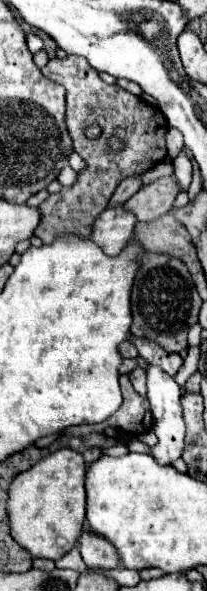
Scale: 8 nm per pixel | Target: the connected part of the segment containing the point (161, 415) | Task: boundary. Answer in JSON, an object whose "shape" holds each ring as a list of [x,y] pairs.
{"shape":[[[148,364],[148,368],[146,368],[146,386],[148,386],[148,400],[152,406],[152,414],[154,414],[154,432],[158,436],[158,444],[152,446],[152,458],[158,460],[158,464],[162,464],[162,466],[170,466],[184,452],[186,426],[184,426],[182,406],[180,406],[182,392],[180,392],[180,386],[174,382],[174,378],[168,376],[156,364]]]}

